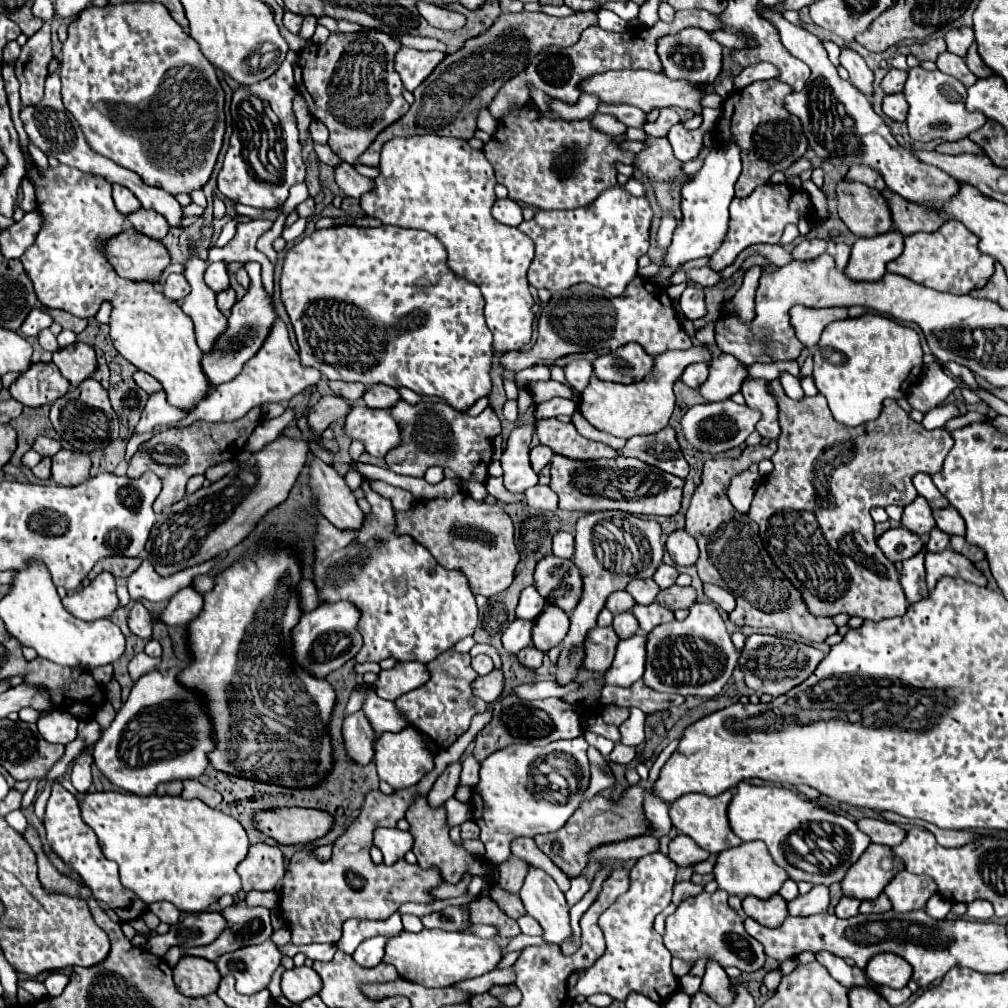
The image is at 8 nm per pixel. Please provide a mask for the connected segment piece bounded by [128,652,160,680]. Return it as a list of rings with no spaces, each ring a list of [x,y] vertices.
[[[140,652],[140,654],[136,654],[136,656],[130,660],[130,666],[128,666],[130,678],[132,678],[132,680],[138,680],[142,674],[154,670],[158,664],[160,664],[160,658],[150,658],[150,656],[146,656],[144,652]]]

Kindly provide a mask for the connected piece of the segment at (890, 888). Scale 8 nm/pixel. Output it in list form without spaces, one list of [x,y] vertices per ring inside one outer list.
[[[898,872],[886,886],[884,894],[890,898],[896,912],[920,910],[938,892],[930,876],[914,876],[912,872]]]

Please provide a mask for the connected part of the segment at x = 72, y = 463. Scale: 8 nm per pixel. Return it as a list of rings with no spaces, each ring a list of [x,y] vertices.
[[[60,450],[52,456],[52,480],[62,486],[78,486],[90,478],[90,466],[88,454]]]

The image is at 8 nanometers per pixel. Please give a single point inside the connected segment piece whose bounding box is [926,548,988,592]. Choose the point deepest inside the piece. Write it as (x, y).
(946, 563)

